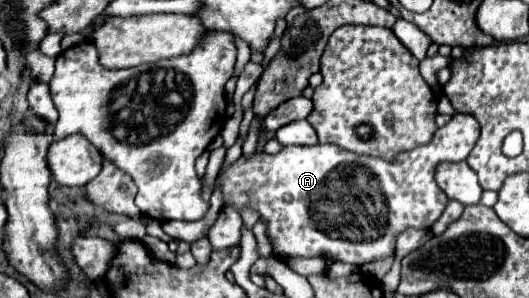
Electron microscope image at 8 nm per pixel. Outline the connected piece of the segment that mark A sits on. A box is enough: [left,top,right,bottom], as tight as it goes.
[216,114,480,266]

